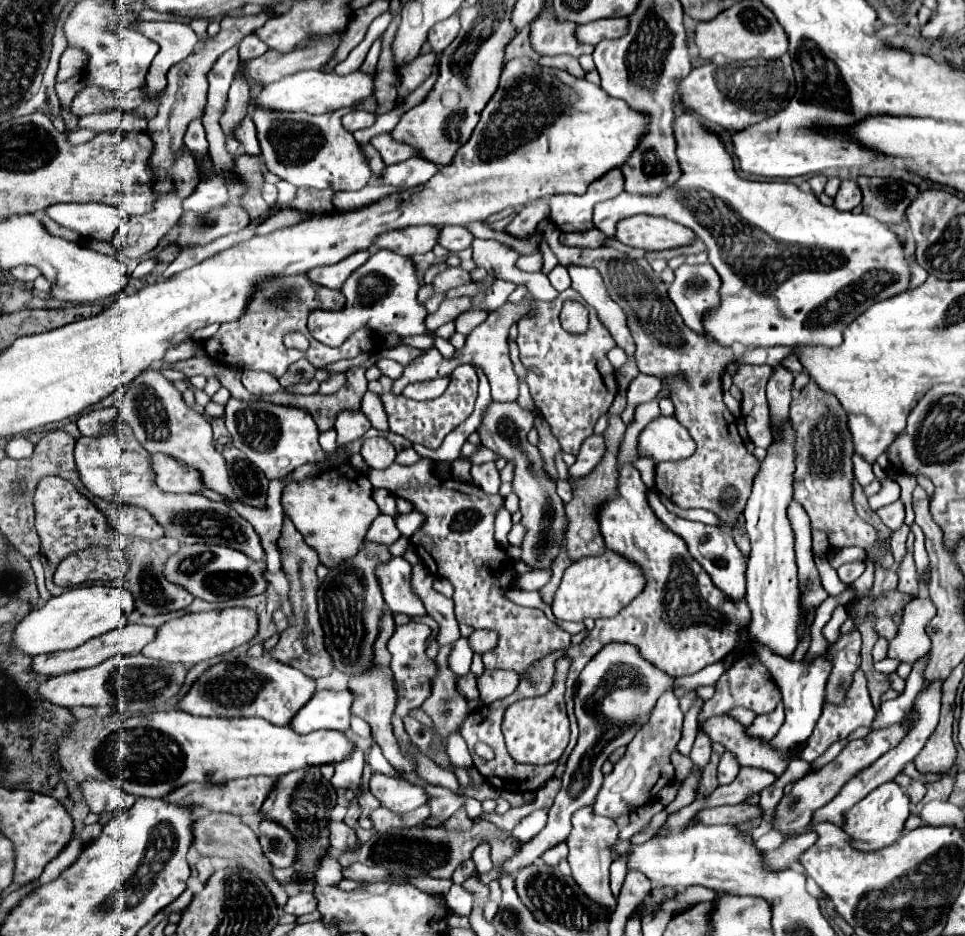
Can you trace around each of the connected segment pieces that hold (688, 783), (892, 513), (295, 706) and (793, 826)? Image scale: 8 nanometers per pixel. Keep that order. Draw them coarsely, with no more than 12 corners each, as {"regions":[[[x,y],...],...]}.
{"regions":[[[692,775],[680,785],[676,799],[666,805],[668,815],[696,799],[694,785],[698,775]],[[900,499],[878,509],[882,523],[896,531],[904,523]],[[272,657],[220,661],[176,709],[288,725],[316,681]],[[906,725],[850,741],[794,783],[776,807],[778,831],[804,831],[812,811],[894,749]]]}

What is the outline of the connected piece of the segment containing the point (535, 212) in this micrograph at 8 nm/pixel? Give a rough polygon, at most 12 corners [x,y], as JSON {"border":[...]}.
{"border":[[546,201],[526,205],[508,231],[528,237],[540,221],[548,219]]}

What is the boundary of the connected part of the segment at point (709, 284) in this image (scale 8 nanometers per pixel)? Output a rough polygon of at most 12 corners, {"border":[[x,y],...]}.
{"border":[[684,263],[668,297],[702,335],[722,281],[710,263]]}

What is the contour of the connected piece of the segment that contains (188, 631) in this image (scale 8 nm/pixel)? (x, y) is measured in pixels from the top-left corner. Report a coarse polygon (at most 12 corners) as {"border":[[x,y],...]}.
{"border":[[250,609],[170,619],[146,649],[186,667],[228,653],[258,629]]}

